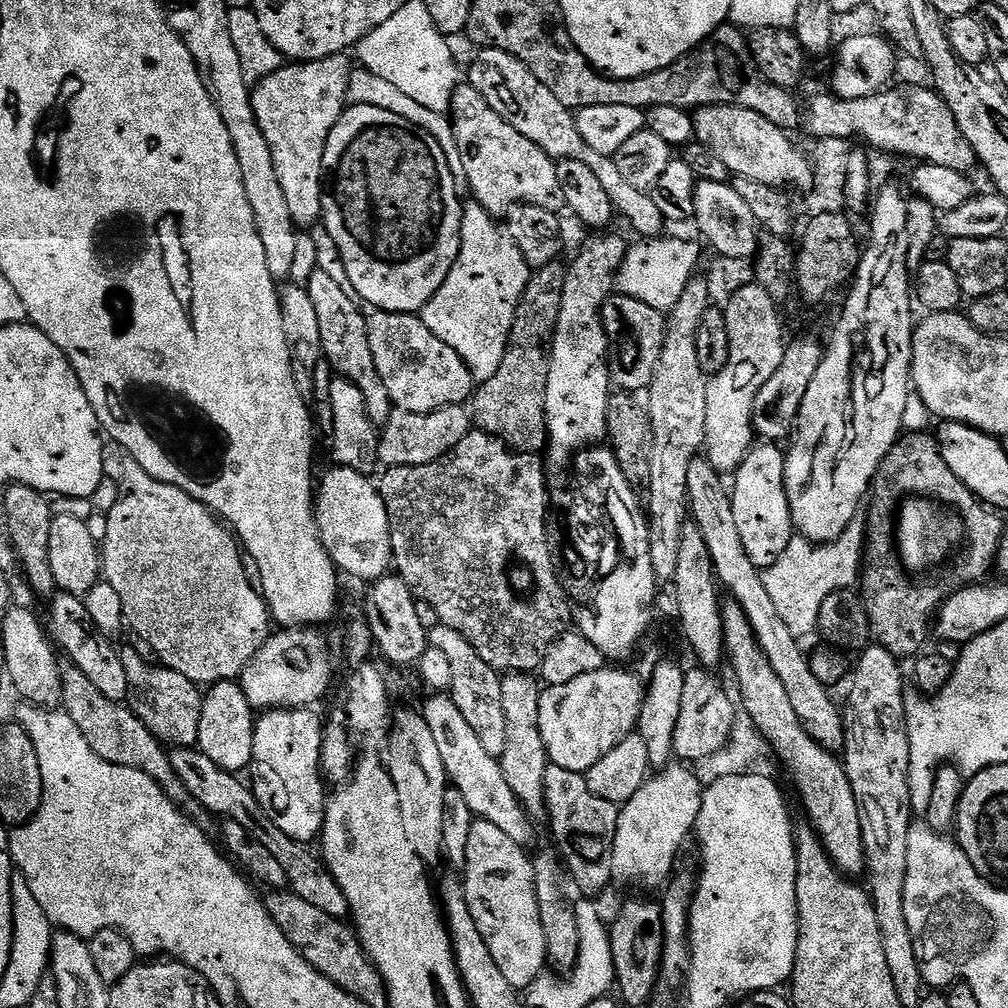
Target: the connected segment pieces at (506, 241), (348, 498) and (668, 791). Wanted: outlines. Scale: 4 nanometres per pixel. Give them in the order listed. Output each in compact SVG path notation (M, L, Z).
M465 203L460 218L460 256L438 294L422 309L422 322L460 355L477 385L494 378L498 366L502 366L508 335L529 275L526 258L522 258L507 227L482 205Z
M332 466L321 480L319 477L314 507L324 548L337 569L356 580L375 582L389 575L394 561L386 502L379 487L368 480L371 479L363 472Z
M673 762L659 769L620 808L612 859L612 878L617 885L645 884L659 889L673 875L676 855L693 835L704 798L705 785L688 768L687 763Z

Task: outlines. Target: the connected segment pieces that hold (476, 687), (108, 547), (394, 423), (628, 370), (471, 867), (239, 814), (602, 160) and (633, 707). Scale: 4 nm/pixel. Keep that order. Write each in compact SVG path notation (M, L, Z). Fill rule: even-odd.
M439 624L428 630L428 643L431 647L442 650L446 658L450 658L450 682L452 683L450 695L453 702L462 710L466 722L470 722L470 727L474 734L478 734L478 739L482 741L482 746L486 754L499 758L506 750L506 714L502 711L502 676L495 668L491 668L458 634L458 630L450 630L450 626Z
M132 462L129 465L120 480L118 502L114 506L114 510L110 510L106 514L108 525L104 528L104 536L102 532L103 579L110 586L114 586L115 590L118 590L119 597L122 598L125 621L130 626L132 623L133 630L160 655L159 663L163 667L172 668L178 674L186 674L186 678L190 678L201 686L211 686L220 680L236 680L244 671L244 667L254 658L254 654L258 654L258 650L267 642L270 635L268 605L260 589L250 586L250 578L246 578L241 545L238 543L237 537L217 519L212 509L195 500L190 494L186 494L178 486L167 484L150 474L146 474L146 470L142 470L140 464Z
M451 404L430 414L410 414L396 408L380 432L380 464L388 468L429 464L454 450L454 446L458 446L473 428L469 409L459 404Z
M613 294L605 302L600 317L609 329L615 332L616 328L620 335L620 341L617 344L615 341L608 362L611 383L629 394L643 393L652 385L656 367L662 358L662 346L668 329L665 313L659 312L654 306L646 306L646 302L638 302L638 298Z
M476 818L470 826L470 842L466 845L466 866L462 869L466 902L470 906L470 914L474 914L474 923L486 941L494 962L498 962L503 976L510 981L510 986L517 990L527 990L542 975L548 964L546 930L542 928L533 857L527 856L524 850L524 844L514 842L514 838L494 826L494 822Z
M193 746L191 748L173 747L170 755L172 757L172 769L178 774L178 778L182 782L182 786L187 790L189 797L194 801L197 800L202 807L208 812L213 812L219 818L227 818L238 822L245 830L250 830L250 834L254 834L254 838L269 850L270 854L281 863L282 870L286 871L289 891L295 893L296 896L302 898L304 902L309 902L312 906L323 910L331 917L347 919L350 914L349 902L346 900L345 894L342 892L341 886L332 874L330 874L327 865L323 859L316 853L312 852L312 848L298 843L292 836L286 834L276 825L272 816L258 802L258 798L252 793L251 787L247 783L240 781L241 777L235 772L223 772L218 766L214 766L214 762L210 762L210 758L206 758L206 754L202 754L200 749Z
M480 48L477 53L472 69L466 72L467 83L472 84L474 90L478 90L478 94L482 94L482 98L486 98L486 102L490 102L490 106L494 106L494 110L498 110L498 114L502 114L502 118L506 118L506 122L510 122L510 126L514 126L514 130L518 130L518 134L526 134L526 138L530 138L530 142L534 142L534 146L538 146L555 161L577 160L586 165L598 177L598 182L602 182L606 194L610 194L613 209L619 215L620 212L624 215L625 222L637 232L637 237L660 238L665 235L666 221L662 210L658 210L652 195L647 191L630 186L630 182L626 182L625 178L622 178L622 174L618 172L618 166L613 157L598 154L598 150L594 150L594 146L586 143L586 138L582 138L582 134L578 134L573 109L562 106L562 102L558 102L558 98L554 98L554 94L550 94L550 90L546 90L546 86L542 86L542 82L538 82L538 78L534 78L534 74L528 67L518 58L514 58L514 54L497 48Z
M605 666L594 670L594 674L582 674L582 678L541 691L538 726L551 763L586 774L598 758L610 754L622 738L637 731L646 684L634 673L623 672L620 668L623 667Z

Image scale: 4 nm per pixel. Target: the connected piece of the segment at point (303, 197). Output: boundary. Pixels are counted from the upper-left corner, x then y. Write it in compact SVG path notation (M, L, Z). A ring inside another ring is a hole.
M348 54L288 62L252 88L254 114L274 154L278 182L282 182L294 222L304 230L319 225L324 214L324 151L330 130L348 104L353 71L354 60Z

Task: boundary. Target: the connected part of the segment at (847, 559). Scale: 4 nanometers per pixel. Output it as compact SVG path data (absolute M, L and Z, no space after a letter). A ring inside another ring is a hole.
M863 523L849 524L837 540L830 544L813 544L805 536L793 535L790 546L782 550L782 558L774 566L763 569L766 594L774 601L782 622L790 629L790 634L805 638L817 631L818 610L830 594L851 589L860 579L860 569L864 559Z

